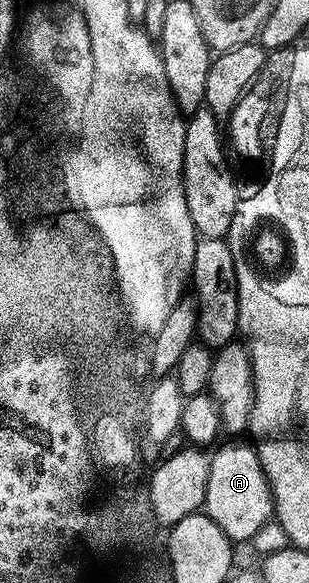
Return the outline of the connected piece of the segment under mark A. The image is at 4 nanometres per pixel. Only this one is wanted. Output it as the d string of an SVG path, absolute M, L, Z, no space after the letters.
M244 441L228 442L232 443L226 444L225 447L218 448L219 446L217 446L215 450L211 452L209 479L206 481L202 511L203 514L210 516L214 521L214 525L218 525L218 529L222 529L222 533L225 534L228 539L232 540L233 544L247 544L254 538L255 534L273 518L272 490L268 484L264 467L256 456L255 446L248 441L245 441L245 443L240 443Z

